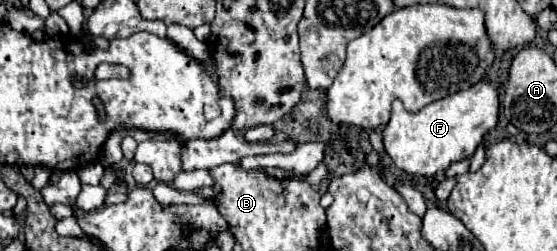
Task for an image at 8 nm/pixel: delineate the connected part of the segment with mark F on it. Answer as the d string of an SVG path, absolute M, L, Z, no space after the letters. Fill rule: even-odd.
M478 81L470 89L434 101L416 113L408 113L396 99L392 103L392 117L382 131L384 149L398 169L410 175L434 177L438 173L444 173L452 163L470 159L474 155L482 139L496 129L498 109L500 85L492 81Z

